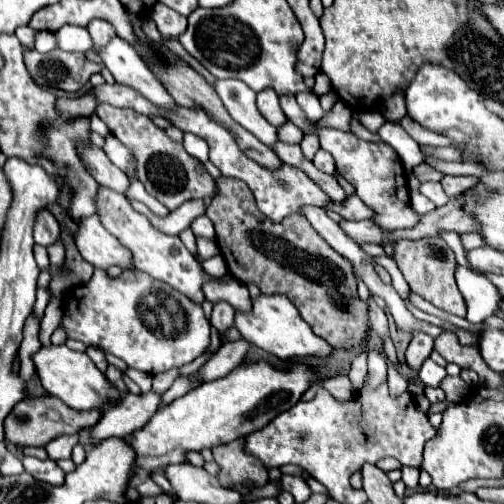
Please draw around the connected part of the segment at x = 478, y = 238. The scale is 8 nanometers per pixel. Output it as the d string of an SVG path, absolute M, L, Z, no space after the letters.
M463 234L461 236L461 242L467 250L473 250L473 248L479 248L479 246L487 246L485 238L481 234Z

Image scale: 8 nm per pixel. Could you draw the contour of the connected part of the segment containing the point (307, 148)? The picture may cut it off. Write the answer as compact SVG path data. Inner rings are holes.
M305 134L301 142L301 150L307 160L313 160L315 152L319 150L319 136L317 134Z

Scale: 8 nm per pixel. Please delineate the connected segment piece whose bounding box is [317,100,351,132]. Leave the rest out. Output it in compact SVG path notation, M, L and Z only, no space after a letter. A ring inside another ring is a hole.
M337 100L335 106L317 122L321 128L339 128L339 130L349 130L349 120L351 120L351 108L343 102Z

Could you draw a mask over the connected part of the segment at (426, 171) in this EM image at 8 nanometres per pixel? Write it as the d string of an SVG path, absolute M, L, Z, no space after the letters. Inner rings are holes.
M421 162L419 166L415 166L413 168L413 174L421 180L421 182L429 182L429 180L441 180L443 178L443 174L439 172L439 170L435 170L435 168L431 168L429 164L425 164L425 162Z

